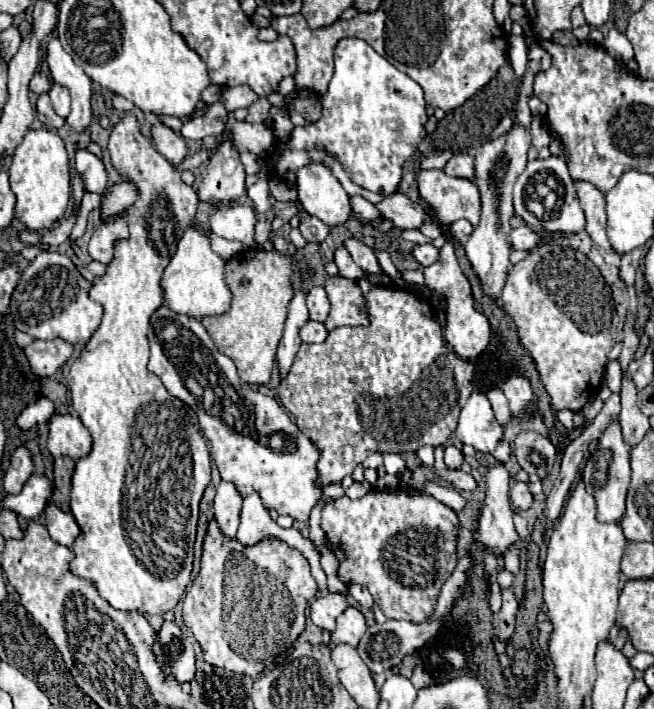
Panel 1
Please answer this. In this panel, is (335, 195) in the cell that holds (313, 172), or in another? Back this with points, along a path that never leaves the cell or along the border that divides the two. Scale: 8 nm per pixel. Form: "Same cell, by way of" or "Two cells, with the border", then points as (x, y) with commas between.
Same cell, by way of (324, 184)

